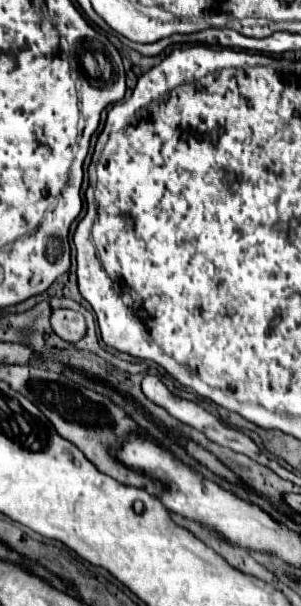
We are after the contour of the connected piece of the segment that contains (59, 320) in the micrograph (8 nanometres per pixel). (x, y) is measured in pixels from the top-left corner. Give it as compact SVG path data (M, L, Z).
M55 309L51 313L51 327L61 339L65 339L69 343L81 341L87 333L83 315L77 311L69 311L69 309Z

